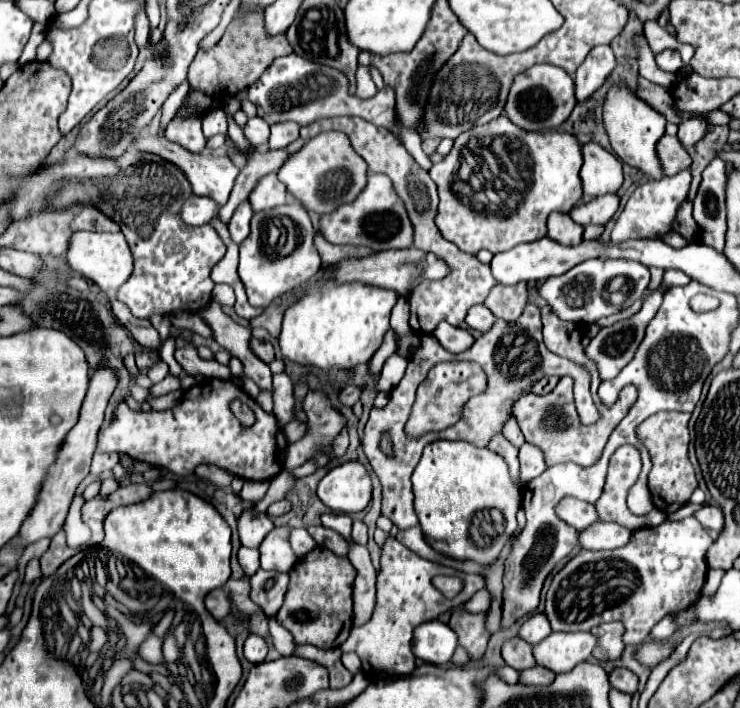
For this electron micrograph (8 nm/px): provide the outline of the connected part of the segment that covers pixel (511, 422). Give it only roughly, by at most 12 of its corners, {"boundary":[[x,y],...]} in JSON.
{"boundary":[[515,417],[504,424],[504,437],[519,448],[525,442]]}

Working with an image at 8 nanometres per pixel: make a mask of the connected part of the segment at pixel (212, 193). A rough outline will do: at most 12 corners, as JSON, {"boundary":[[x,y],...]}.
{"boundary":[[142,134],[140,152],[184,170],[192,194],[228,202],[240,172],[228,156],[190,154],[162,134]]}

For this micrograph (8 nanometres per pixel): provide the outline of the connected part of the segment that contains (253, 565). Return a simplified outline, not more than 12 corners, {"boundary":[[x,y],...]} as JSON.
{"boundary":[[240,546],[238,562],[244,574],[260,568],[258,550]]}

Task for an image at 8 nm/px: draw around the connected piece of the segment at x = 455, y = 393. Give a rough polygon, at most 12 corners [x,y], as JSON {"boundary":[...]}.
{"boundary":[[440,362],[418,386],[406,432],[420,438],[460,420],[486,390],[476,362]]}

